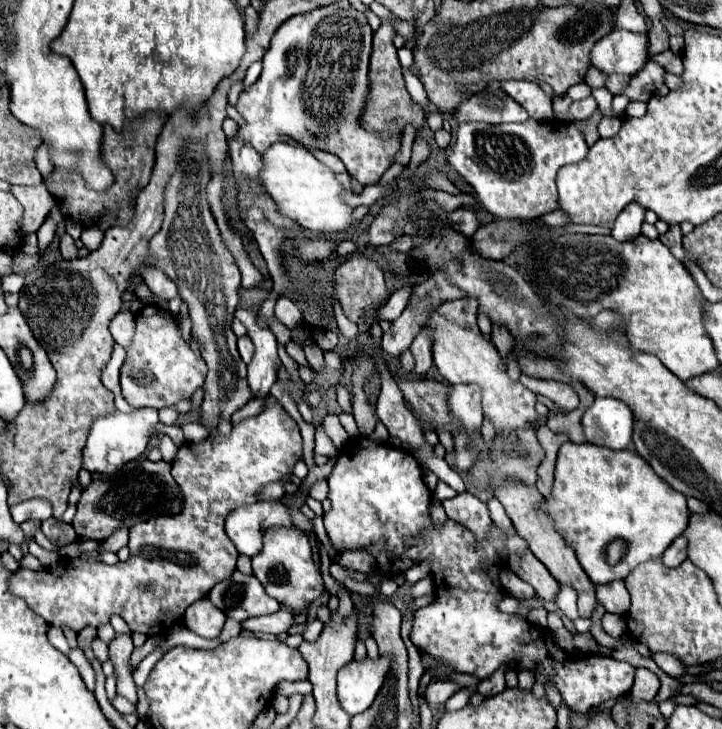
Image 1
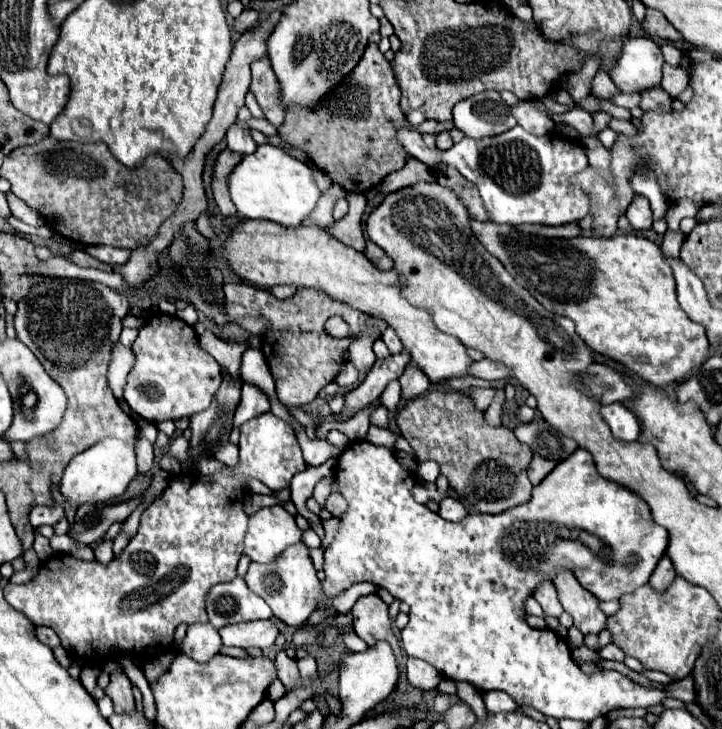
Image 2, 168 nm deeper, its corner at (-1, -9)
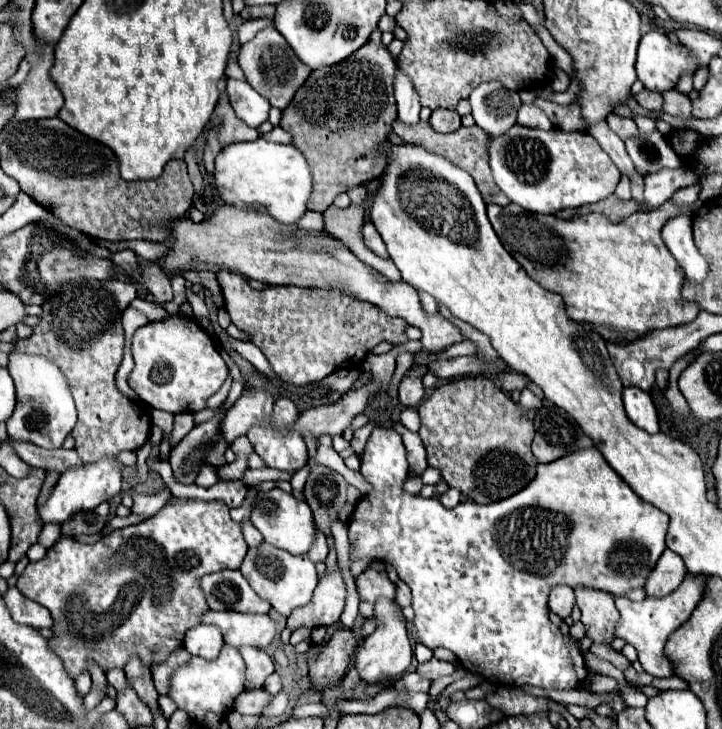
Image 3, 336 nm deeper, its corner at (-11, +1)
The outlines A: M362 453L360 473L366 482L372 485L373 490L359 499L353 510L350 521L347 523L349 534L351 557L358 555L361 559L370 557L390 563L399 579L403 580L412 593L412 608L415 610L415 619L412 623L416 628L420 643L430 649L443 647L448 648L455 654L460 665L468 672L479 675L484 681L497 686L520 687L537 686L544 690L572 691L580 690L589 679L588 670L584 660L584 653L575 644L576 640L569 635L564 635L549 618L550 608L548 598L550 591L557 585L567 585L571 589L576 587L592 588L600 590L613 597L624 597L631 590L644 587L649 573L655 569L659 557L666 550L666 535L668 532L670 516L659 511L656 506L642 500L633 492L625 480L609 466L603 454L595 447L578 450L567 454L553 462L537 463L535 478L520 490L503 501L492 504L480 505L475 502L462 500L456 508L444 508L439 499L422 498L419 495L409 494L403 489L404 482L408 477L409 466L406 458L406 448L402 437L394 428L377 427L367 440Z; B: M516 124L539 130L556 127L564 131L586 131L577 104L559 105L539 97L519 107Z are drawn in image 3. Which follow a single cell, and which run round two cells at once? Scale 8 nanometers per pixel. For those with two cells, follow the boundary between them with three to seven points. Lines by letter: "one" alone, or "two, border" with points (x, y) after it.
A: one
B: two, border (531, 103), (536, 105), (554, 126)

